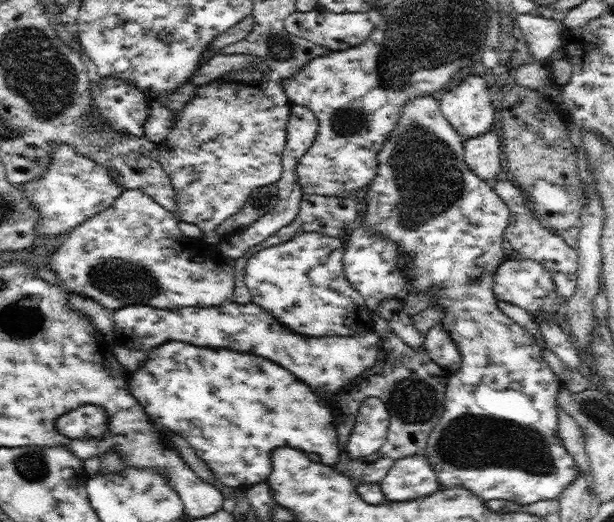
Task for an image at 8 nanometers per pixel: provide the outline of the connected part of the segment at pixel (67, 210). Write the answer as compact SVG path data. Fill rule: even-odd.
M55 144L51 155L49 168L41 178L19 185L29 197L29 203L41 213L37 224L37 239L51 239L75 229L83 221L111 207L125 190L119 182L113 180L103 164L77 152L71 144Z

